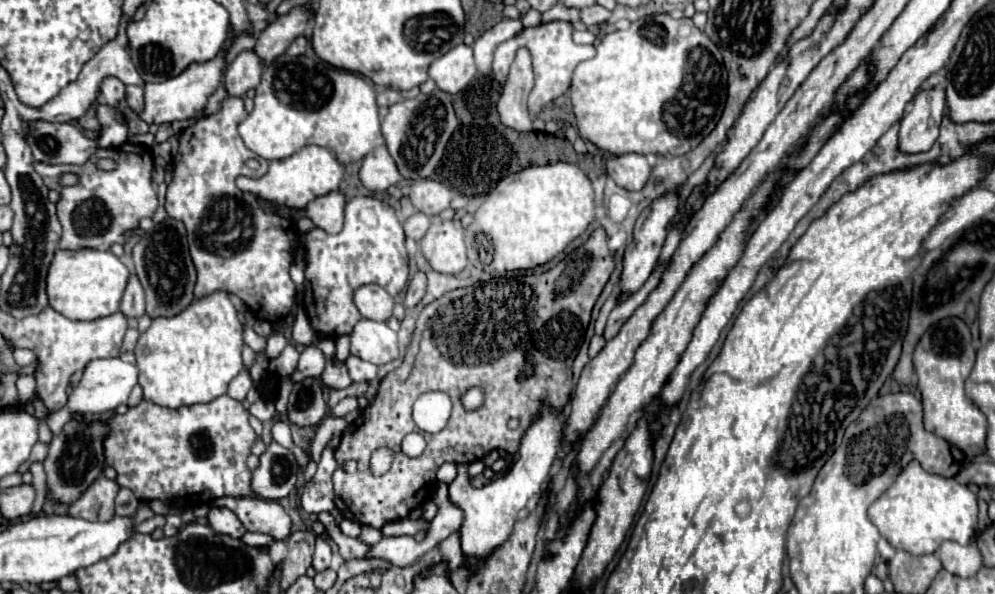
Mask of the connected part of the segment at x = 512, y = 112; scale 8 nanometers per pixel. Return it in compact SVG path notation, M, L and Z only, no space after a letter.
M520 48L516 54L516 60L512 62L508 82L502 90L502 96L498 100L498 116L504 126L518 130L518 132L532 132L532 118L528 114L528 94L534 86L532 76L532 58L528 50Z

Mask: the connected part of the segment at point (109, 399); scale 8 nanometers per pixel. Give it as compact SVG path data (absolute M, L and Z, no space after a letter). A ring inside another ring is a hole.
M120 357L103 359L103 360L92 360L88 364L88 368L84 370L84 376L80 380L80 384L72 390L70 398L68 398L68 404L50 414L48 416L48 426L52 430L52 434L60 434L60 430L64 428L64 424L72 418L72 414L104 414L104 412L114 412L116 406L128 402L128 396L130 396L130 390L134 388L134 384L138 382L138 368L132 366L132 364L126 364Z

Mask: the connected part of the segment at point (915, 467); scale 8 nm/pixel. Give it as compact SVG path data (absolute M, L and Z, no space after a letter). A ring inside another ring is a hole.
M910 462L898 474L896 482L870 506L868 516L896 550L906 550L914 556L936 552L944 540L968 544L978 534L976 493L954 478L928 474L918 462Z

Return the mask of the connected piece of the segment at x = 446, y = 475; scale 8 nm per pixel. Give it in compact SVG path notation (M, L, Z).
M442 464L442 466L440 466L440 470L438 470L438 480L440 480L440 482L450 484L450 482L456 478L456 474L458 474L456 464Z

